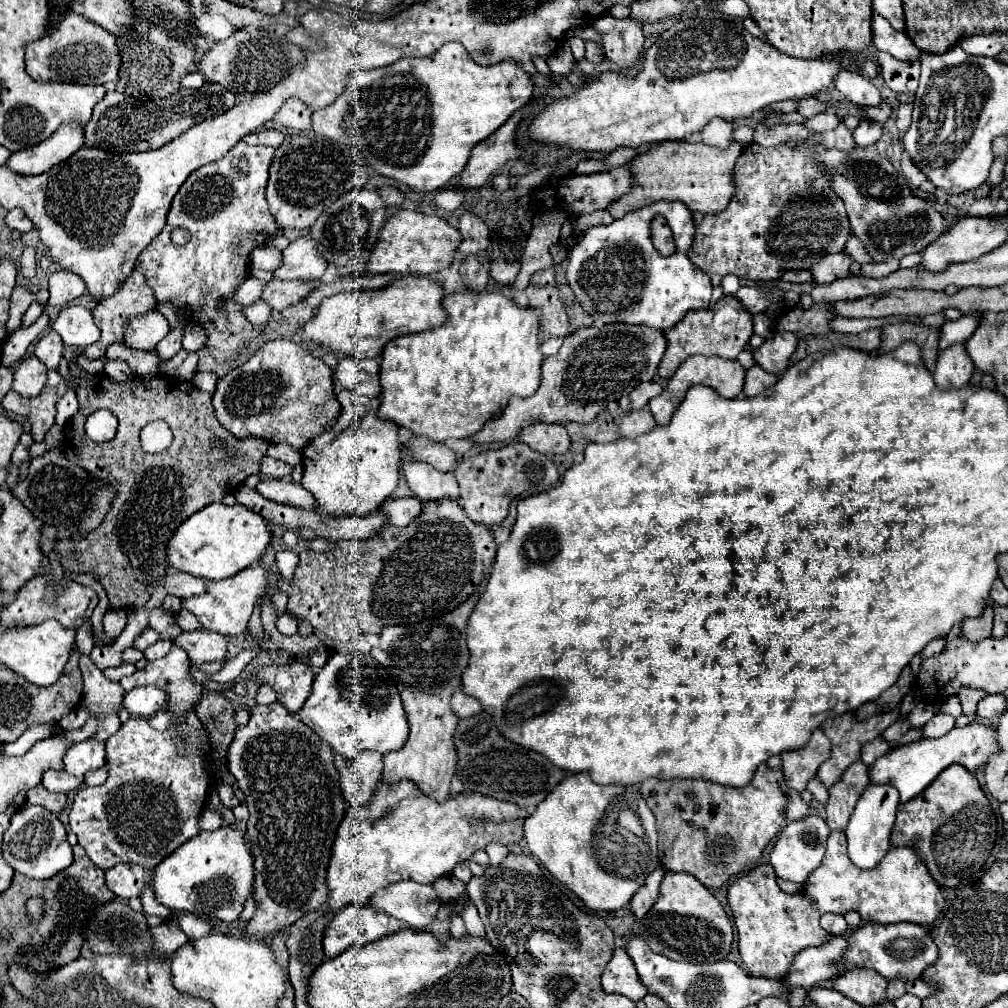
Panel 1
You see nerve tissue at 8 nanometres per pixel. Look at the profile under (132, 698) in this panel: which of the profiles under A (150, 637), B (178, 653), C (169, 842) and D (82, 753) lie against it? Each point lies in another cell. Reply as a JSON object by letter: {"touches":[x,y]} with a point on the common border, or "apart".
{"A":"apart","B":{"touches":[155,687]},"C":{"touches":[139,716]},"D":"apart"}

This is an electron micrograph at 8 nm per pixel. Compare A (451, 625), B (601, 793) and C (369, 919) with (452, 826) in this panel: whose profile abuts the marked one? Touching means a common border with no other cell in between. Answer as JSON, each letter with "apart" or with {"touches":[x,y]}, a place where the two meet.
{"A":{"touches":[417,787]},"B":{"touches":[523,828]},"C":{"touches":[350,904]}}

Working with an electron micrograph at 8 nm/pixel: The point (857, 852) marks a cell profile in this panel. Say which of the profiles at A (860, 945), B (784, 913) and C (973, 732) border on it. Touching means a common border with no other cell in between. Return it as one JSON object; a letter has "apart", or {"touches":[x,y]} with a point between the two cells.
{"A":"apart","B":{"touches":[854,863]},"C":{"touches":[891,785]}}

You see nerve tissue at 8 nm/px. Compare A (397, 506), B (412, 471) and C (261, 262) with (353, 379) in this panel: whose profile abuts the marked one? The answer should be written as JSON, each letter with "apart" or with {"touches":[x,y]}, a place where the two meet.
{"A":"apart","B":"apart","C":"apart"}

